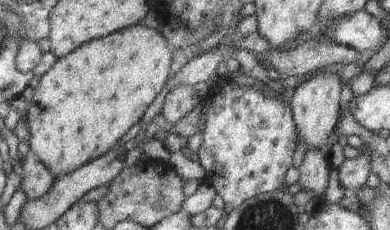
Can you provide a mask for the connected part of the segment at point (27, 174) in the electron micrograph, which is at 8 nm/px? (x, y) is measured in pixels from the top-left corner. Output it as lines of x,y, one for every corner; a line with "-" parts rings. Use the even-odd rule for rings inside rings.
31,150
27,153
23,163
21,187
27,195
27,199
39,198
51,188
56,178

